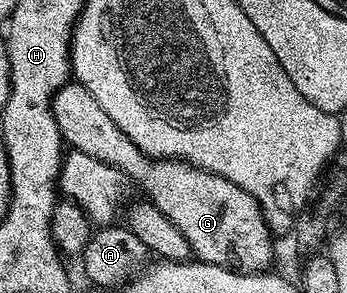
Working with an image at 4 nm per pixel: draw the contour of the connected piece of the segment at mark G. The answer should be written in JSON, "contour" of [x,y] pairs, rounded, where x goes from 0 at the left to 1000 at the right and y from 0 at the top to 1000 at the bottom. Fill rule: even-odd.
{"contour":[[[202,276],[164,307],[153,334],[153,396],[170,427],[179,478],[207,512],[251,522],[262,536],[343,577],[392,635],[398,625],[418,648],[409,652],[415,676],[441,693],[447,713],[458,713],[458,727],[470,727],[470,741],[481,741],[493,754],[493,768],[504,768],[504,782],[516,782],[516,795],[527,795],[527,809],[539,809],[556,870],[576,894],[709,932],[761,928],[772,915],[764,908],[772,898],[778,908],[790,894],[793,816],[778,792],[772,761],[764,758],[752,696],[735,672],[723,672],[723,659],[689,645],[689,631],[605,584],[553,570],[548,556],[519,543],[438,543],[429,529],[415,529],[401,509],[401,495],[389,495],[389,481],[378,481],[378,468],[366,468],[366,454],[354,454],[354,440],[343,440],[343,427],[331,427],[331,413],[320,413],[320,399],[308,399],[308,382],[285,362],[285,345],[274,345],[274,331],[262,331],[262,317],[251,317],[251,304],[236,283]]]}

